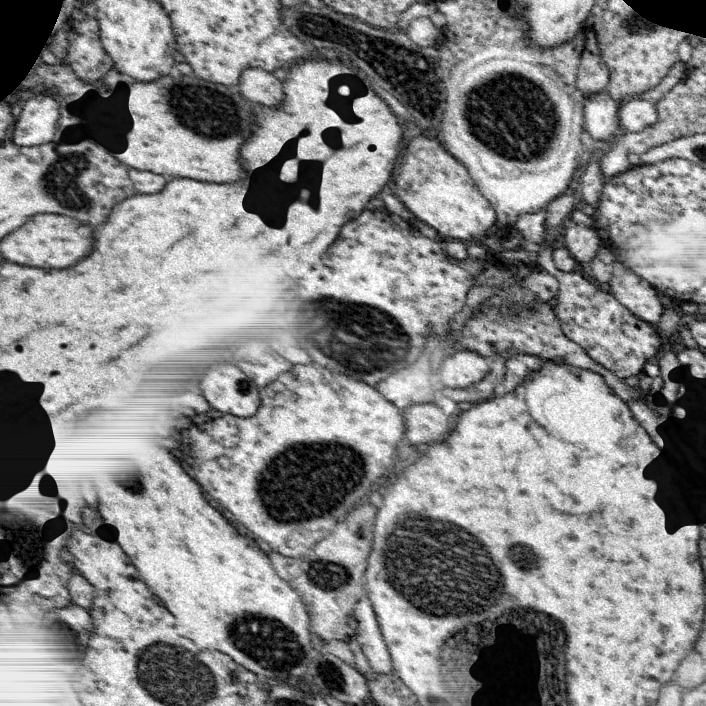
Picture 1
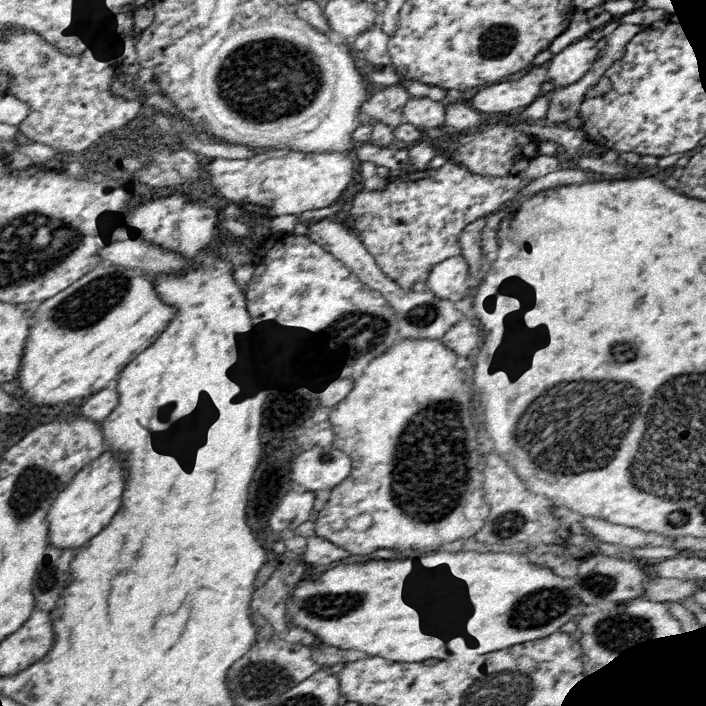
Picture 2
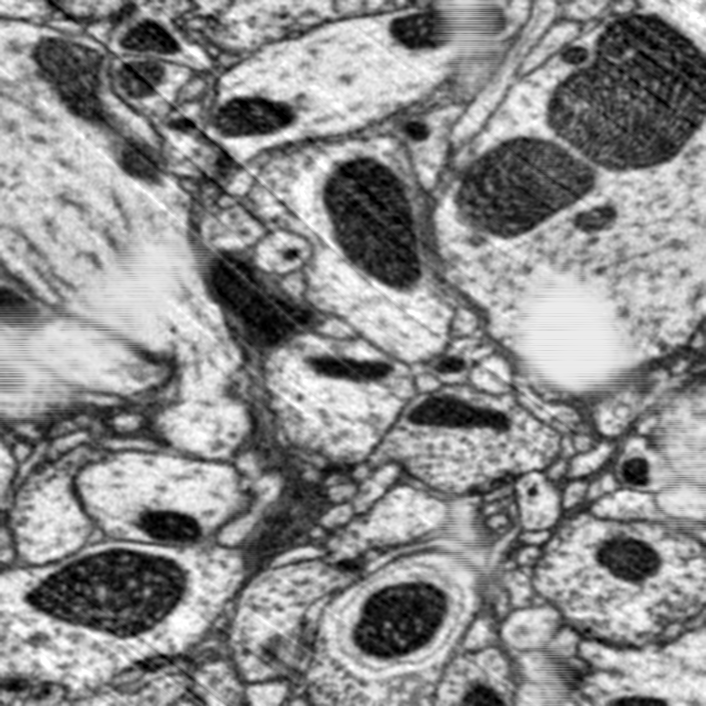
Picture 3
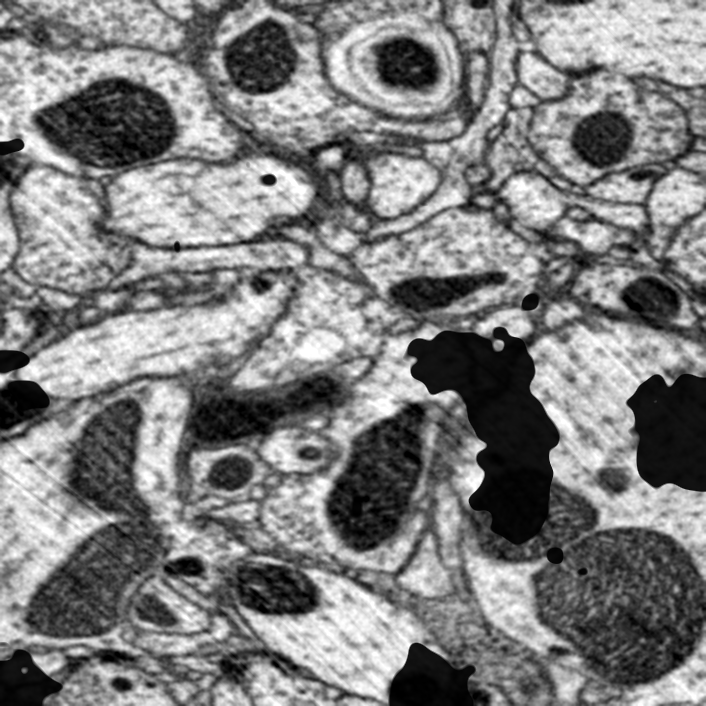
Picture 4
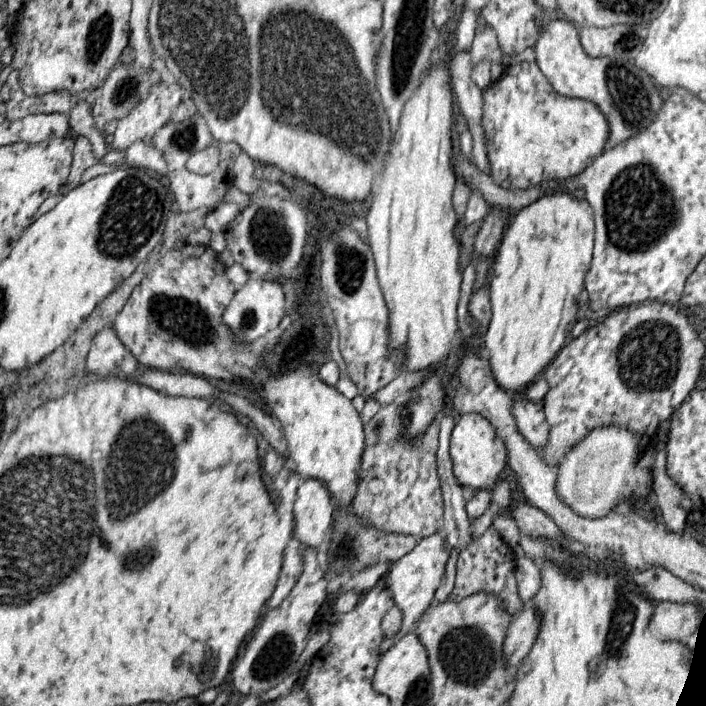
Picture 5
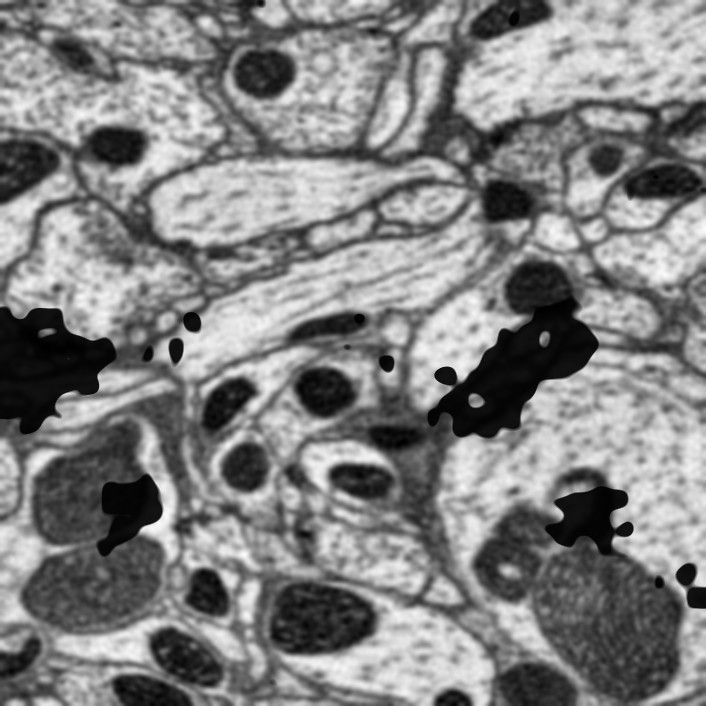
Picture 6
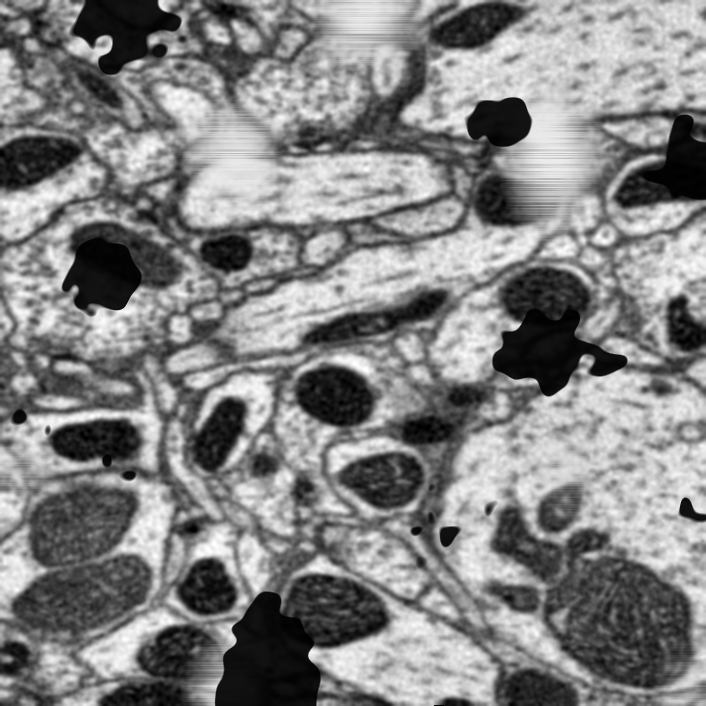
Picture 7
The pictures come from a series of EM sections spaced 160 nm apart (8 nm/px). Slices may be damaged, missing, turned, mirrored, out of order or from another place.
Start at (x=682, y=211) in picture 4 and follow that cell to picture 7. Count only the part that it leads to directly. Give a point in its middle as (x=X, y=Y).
(x=674, y=279)

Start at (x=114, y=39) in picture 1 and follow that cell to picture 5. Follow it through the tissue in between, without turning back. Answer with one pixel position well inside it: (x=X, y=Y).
(x=533, y=132)

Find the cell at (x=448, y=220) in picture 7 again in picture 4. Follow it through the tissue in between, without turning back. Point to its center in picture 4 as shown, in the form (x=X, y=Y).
(x=399, y=185)

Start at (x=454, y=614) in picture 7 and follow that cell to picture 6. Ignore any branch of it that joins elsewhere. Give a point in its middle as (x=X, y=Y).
(x=443, y=592)

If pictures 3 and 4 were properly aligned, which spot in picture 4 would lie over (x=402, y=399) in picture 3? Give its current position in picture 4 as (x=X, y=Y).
(x=388, y=304)

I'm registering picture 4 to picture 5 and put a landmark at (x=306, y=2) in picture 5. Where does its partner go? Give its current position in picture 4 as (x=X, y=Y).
(x=26, y=505)

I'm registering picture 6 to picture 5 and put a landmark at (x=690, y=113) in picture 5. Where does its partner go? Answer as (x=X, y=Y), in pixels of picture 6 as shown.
(x=0, y=105)

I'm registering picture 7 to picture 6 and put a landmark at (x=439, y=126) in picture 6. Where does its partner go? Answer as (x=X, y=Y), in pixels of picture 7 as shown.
(x=433, y=127)

